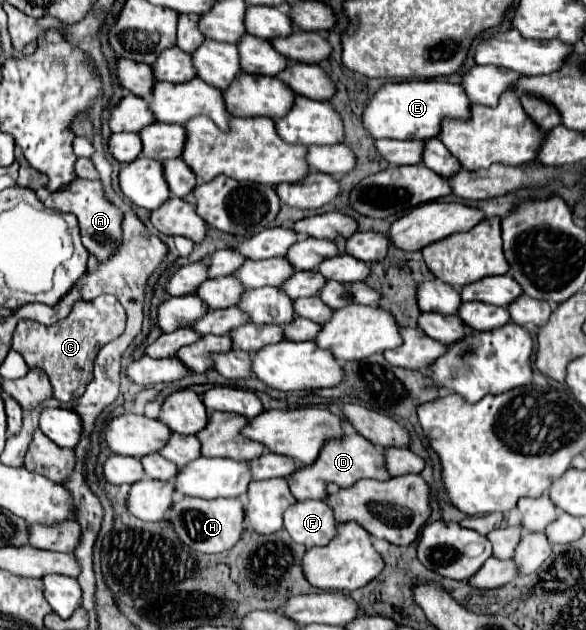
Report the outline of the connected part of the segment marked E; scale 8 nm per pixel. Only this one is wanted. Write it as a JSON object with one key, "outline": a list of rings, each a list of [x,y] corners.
{"outline":[[[448,81],[388,83],[366,105],[364,127],[374,139],[432,139],[444,119],[470,119],[470,105],[464,87]]]}

